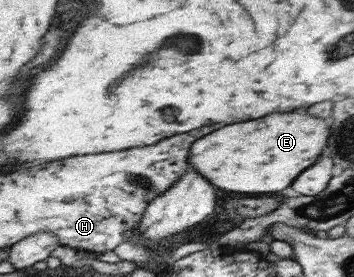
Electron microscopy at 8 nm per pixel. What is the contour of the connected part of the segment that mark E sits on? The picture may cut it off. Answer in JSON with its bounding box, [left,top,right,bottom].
[190,111,330,193]

